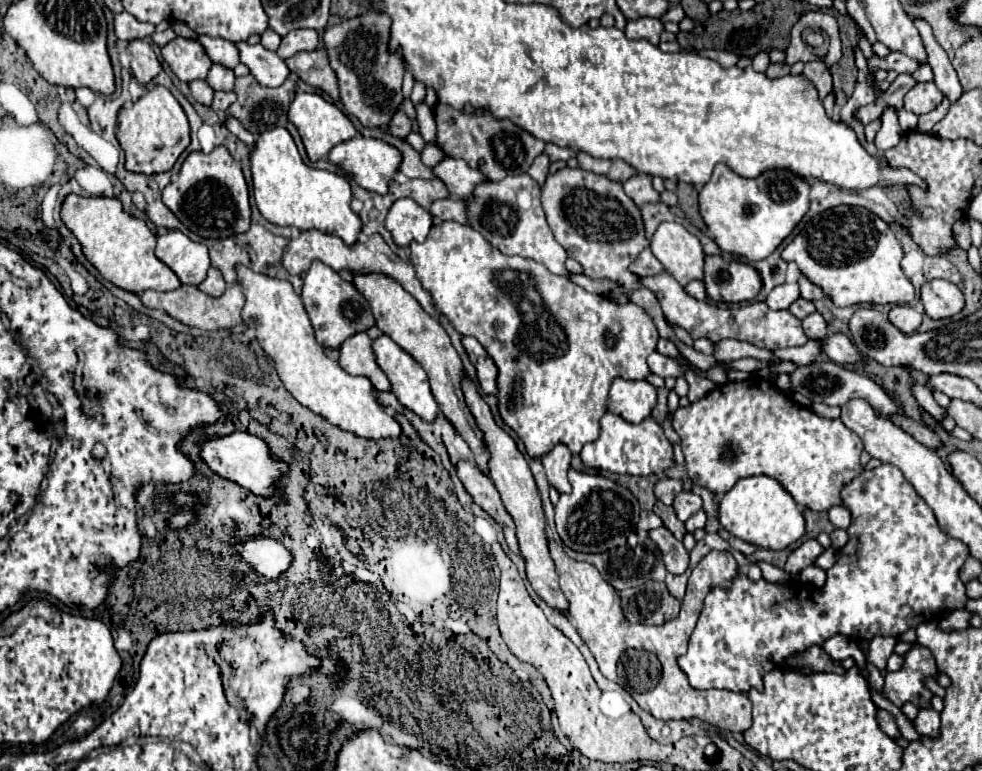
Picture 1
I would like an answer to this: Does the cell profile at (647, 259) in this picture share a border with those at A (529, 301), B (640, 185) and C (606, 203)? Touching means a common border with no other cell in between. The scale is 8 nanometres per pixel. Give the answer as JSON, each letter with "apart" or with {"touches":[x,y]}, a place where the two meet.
{"A":"apart","B":"apart","C":{"touches":[632,262]}}

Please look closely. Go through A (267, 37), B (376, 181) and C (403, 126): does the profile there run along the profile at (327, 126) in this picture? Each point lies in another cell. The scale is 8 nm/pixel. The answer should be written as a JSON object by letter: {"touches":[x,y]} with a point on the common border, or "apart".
{"A":"apart","B":{"touches":[340,142]},"C":"apart"}

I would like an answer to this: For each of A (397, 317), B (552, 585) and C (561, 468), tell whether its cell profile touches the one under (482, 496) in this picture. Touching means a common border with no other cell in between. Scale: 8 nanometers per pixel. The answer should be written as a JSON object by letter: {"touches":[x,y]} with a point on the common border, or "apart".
{"A":{"touches":[482,472]},"B":{"touches":[506,511]},"C":"apart"}

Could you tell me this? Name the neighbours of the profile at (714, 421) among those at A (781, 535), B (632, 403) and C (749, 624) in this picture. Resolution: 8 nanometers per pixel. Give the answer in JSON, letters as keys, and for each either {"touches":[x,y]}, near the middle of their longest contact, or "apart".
{"A":{"touches":[770,477]},"B":"apart","C":{"touches":[848,484]}}

